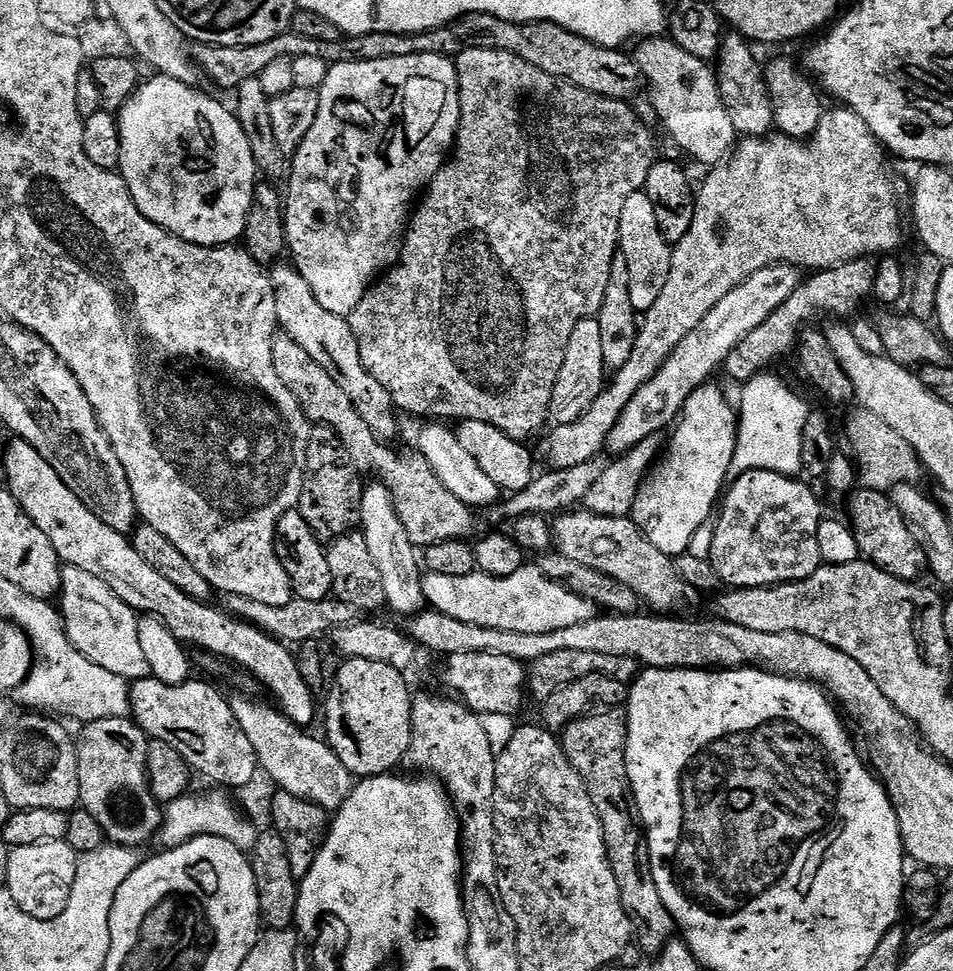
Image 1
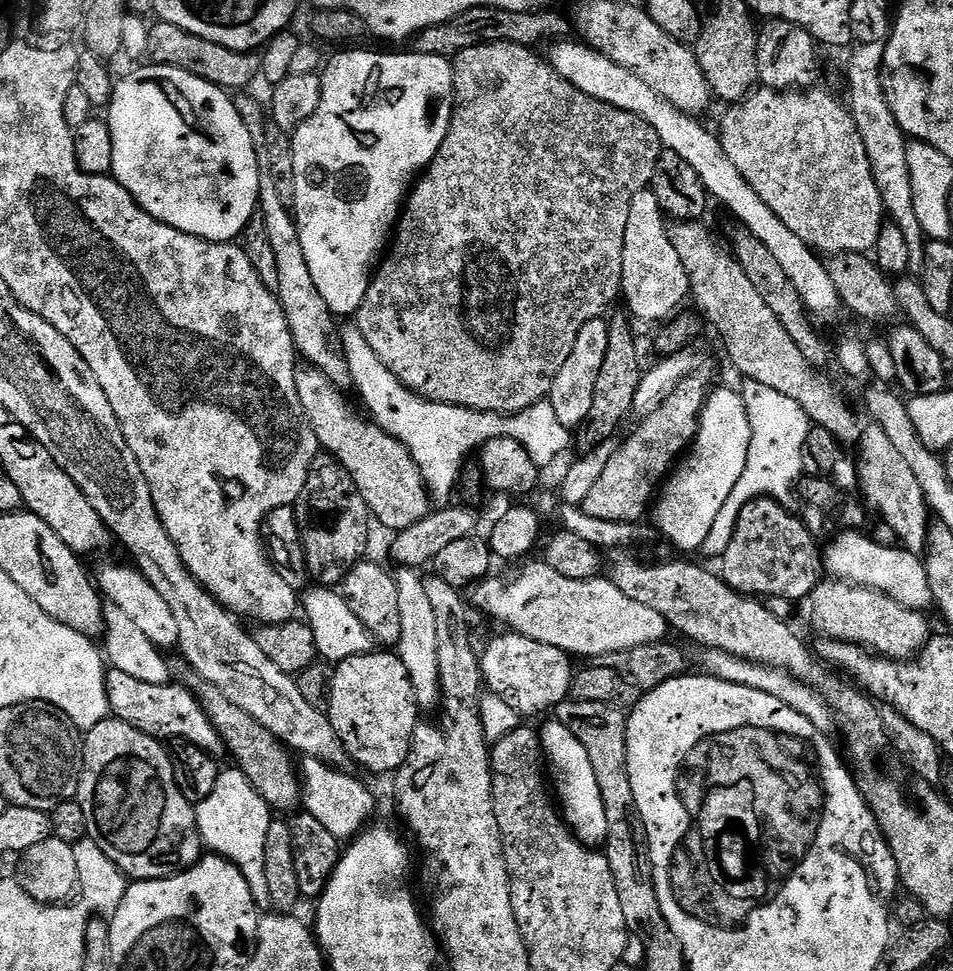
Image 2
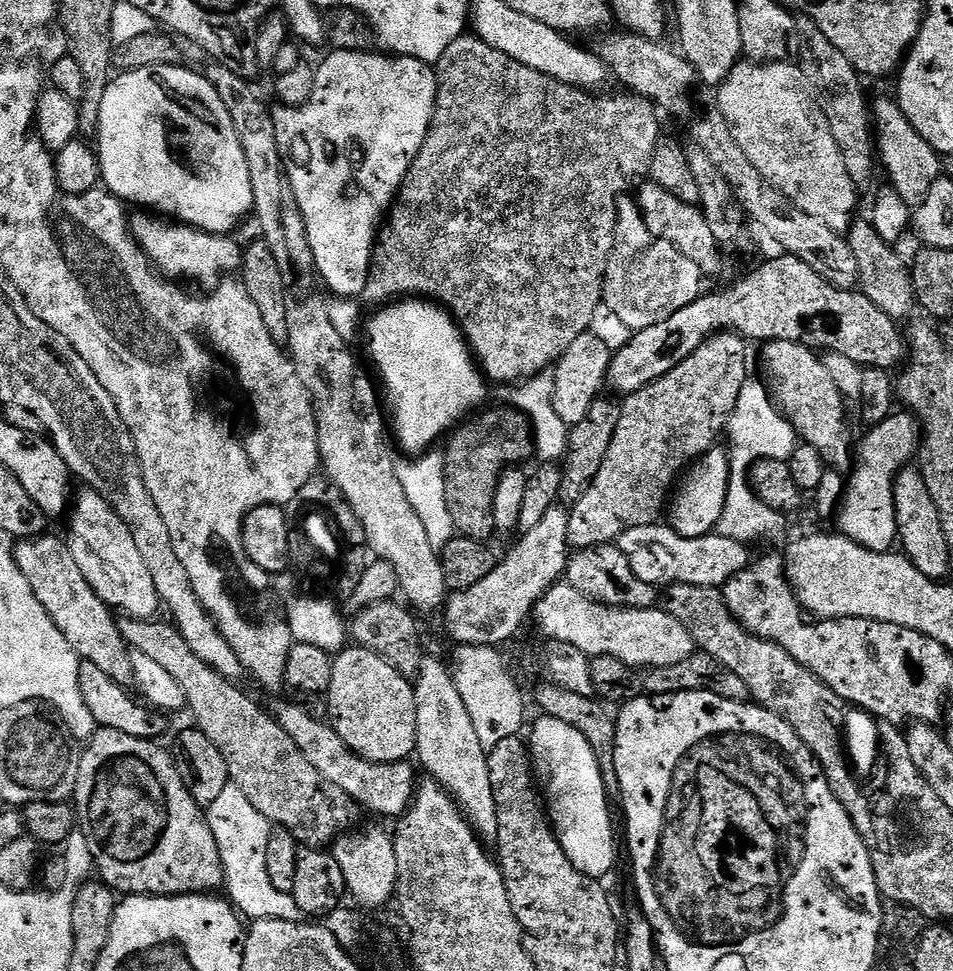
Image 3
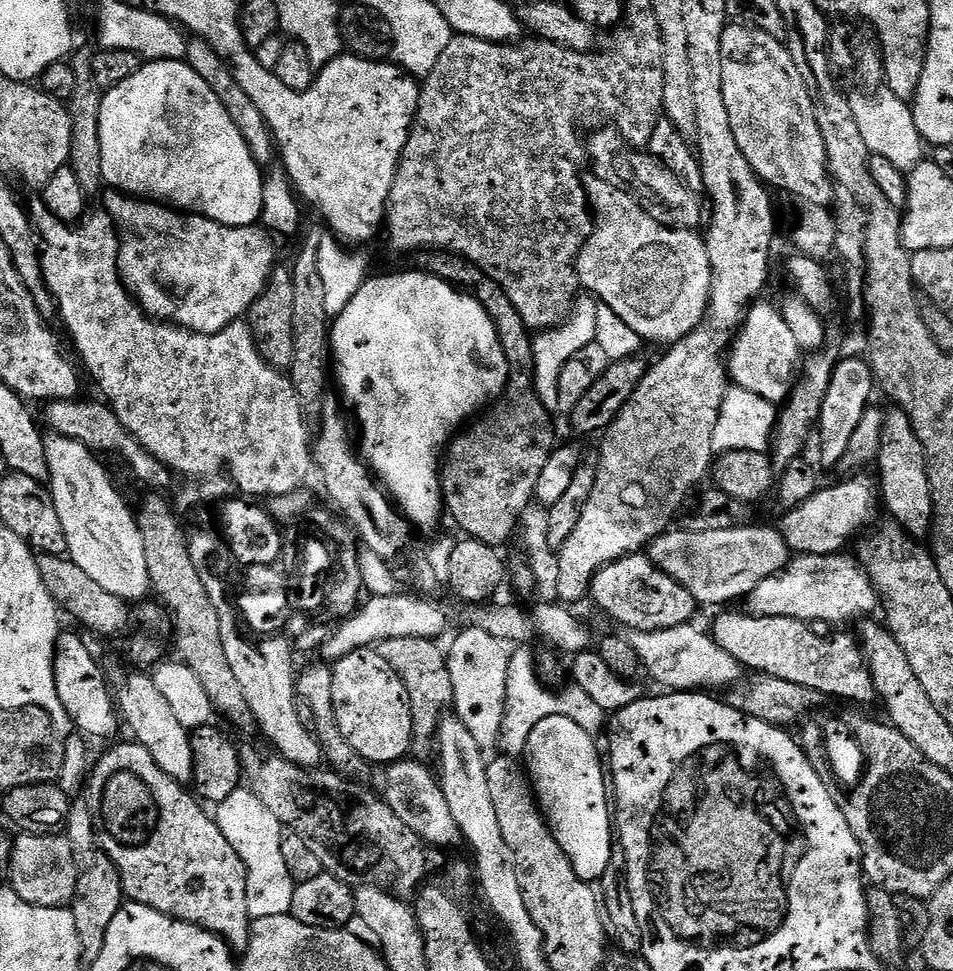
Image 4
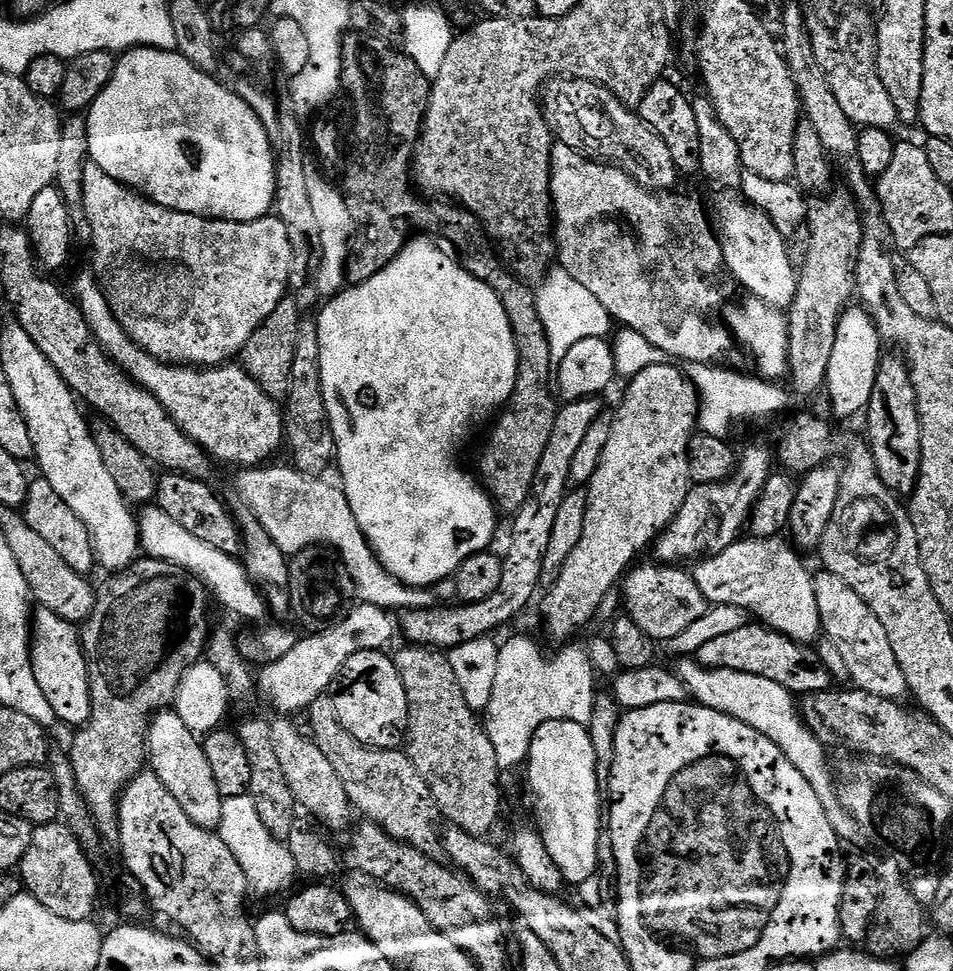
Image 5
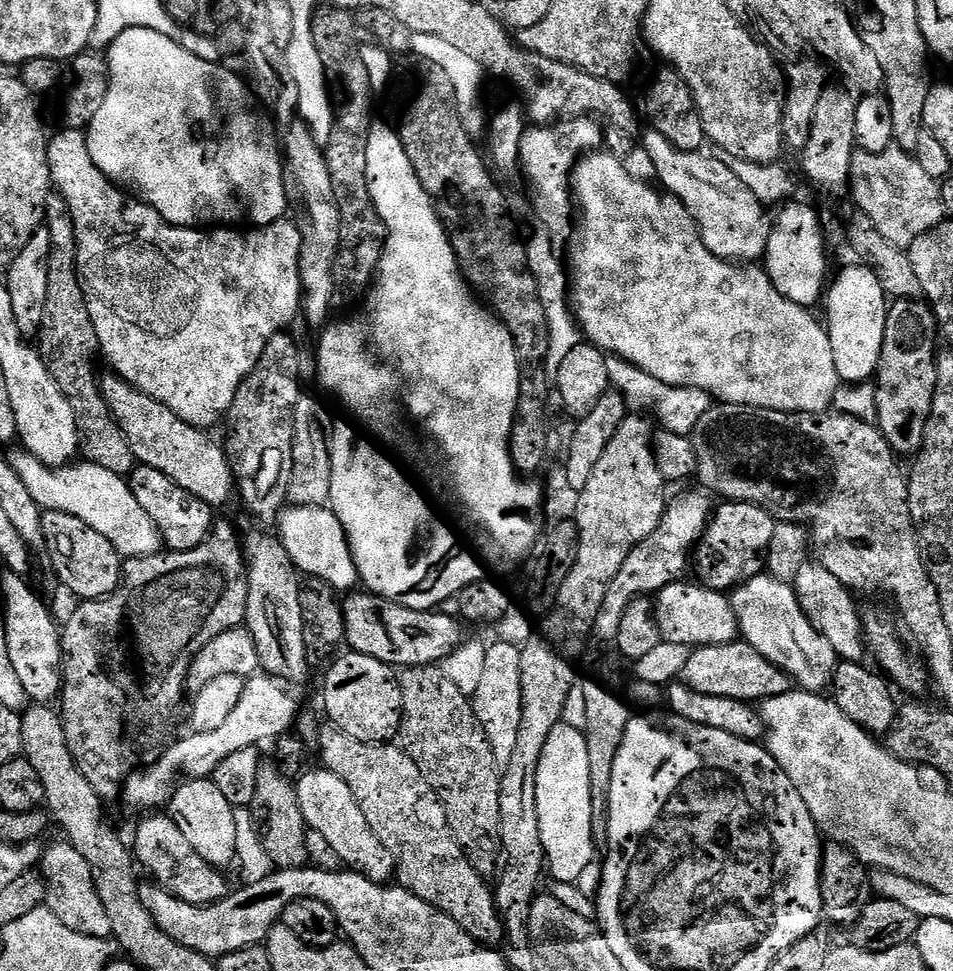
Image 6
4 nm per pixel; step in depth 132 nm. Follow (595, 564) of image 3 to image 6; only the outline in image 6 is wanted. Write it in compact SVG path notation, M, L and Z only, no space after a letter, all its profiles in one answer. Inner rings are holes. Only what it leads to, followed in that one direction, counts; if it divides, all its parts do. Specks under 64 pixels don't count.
M677 582L655 593L656 621L662 630L663 642L678 642L692 648L728 644L740 636L740 621L725 593L705 588L699 583Z

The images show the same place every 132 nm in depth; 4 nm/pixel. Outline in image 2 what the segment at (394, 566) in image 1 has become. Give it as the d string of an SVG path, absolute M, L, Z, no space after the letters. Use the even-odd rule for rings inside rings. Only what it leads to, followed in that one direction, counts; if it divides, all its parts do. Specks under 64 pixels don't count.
M397 567L394 575L398 590L398 615L402 622L398 655L402 666L406 666L406 674L410 674L410 686L414 686L416 703L421 709L427 710L441 703L440 695L440 671L438 670L438 629L434 623L434 610L430 607L430 598L426 595L426 588L421 573L414 568Z

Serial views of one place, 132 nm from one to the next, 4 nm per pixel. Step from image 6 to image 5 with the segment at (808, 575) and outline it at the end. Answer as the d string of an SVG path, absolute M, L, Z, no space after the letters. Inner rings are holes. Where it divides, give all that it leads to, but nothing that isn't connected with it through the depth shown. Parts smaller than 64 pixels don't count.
M817 571L812 585L818 598L823 635L838 646L843 661L849 666L851 683L864 692L903 701L909 695L906 674L902 674L902 666L898 666L898 658L894 658L894 646L874 610L870 610L870 606L866 606L866 602L862 602L862 598L858 598L858 594L854 594L854 590L834 574Z

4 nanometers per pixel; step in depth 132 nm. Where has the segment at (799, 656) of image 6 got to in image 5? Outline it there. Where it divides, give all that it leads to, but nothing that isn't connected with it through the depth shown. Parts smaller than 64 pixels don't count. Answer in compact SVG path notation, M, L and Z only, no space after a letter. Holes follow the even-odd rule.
M741 538L722 554L695 565L698 590L709 605L729 604L751 614L763 627L780 632L796 644L812 646L822 636L818 598L814 594L813 573L800 561L801 555L783 539Z

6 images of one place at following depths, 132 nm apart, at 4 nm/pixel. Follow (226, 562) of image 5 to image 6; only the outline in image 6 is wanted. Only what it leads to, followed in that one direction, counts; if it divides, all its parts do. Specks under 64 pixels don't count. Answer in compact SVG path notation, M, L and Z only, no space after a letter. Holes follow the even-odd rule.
M23 450L11 453L10 459L18 478L22 478L26 490L30 490L30 495L34 502L38 502L41 510L65 512L74 514L74 518L82 518L82 522L98 530L102 538L110 538L121 557L155 556L161 551L161 533L150 514L138 506L138 498L134 498L131 483L125 477L110 474L110 470L102 470L102 466L87 462L73 462L63 468L51 468L37 456Z

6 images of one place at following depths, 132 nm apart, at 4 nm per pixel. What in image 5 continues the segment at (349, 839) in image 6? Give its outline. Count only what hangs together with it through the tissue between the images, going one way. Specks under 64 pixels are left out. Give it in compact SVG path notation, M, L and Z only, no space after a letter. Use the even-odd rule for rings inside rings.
M276 719L280 720L271 721L270 742L274 742L278 763L282 766L282 774L286 774L286 782L290 786L292 797L303 811L305 808L313 816L311 819L317 825L325 824L332 832L342 831L348 823L349 825L353 823L352 816L354 817L354 809L348 800L346 786L342 786L334 766L330 766L326 754L318 750L313 740L300 736L291 719Z

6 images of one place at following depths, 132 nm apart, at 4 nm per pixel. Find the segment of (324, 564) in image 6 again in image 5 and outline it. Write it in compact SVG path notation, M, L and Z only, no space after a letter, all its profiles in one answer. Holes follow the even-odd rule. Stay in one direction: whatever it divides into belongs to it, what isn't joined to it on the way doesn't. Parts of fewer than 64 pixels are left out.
M257 466L237 471L236 492L245 504L243 507L252 512L258 522L262 522L266 534L274 538L278 550L282 550L285 556L291 558L308 548L325 546L336 552L351 574L353 595L359 603L391 612L431 608L435 605L435 595L431 591L407 587L382 567L362 534L343 489L335 489L326 480L315 476L303 476L291 466L272 467Z

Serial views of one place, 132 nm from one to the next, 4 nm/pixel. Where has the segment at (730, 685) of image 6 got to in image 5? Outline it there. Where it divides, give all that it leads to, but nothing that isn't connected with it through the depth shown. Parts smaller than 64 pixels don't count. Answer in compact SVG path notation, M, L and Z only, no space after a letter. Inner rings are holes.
M749 622L742 630L733 630L723 638L714 639L707 646L702 646L694 659L703 668L740 670L742 674L758 674L758 678L770 678L770 682L778 682L778 686L801 697L812 696L815 692L827 692L834 684L831 674L819 660L815 647L796 644L780 632L774 632L756 622Z

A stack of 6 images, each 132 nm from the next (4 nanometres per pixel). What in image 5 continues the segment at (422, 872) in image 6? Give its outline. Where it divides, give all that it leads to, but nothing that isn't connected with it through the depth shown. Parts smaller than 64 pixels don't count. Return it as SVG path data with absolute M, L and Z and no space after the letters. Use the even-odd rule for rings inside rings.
M331 695L320 696L307 710L310 725L314 728L311 740L318 746L318 750L322 750L322 754L326 754L330 766L334 766L342 786L346 786L346 794L353 809L359 815L361 812L365 821L379 824L392 840L409 844L414 850L435 857L442 848L442 824L430 790L422 774L414 770L407 751L367 748L358 742L358 738L351 736L342 722L338 722Z

